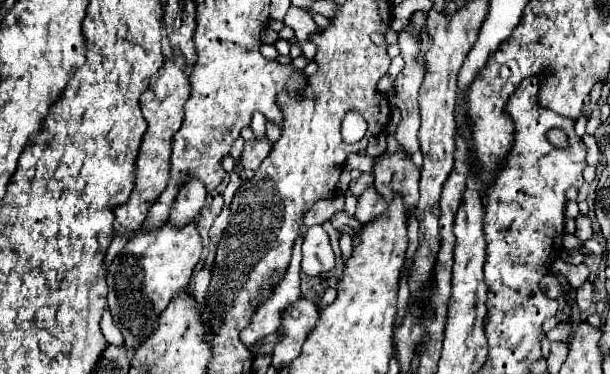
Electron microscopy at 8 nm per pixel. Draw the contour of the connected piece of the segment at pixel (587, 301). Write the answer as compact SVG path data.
M590 280L577 289L576 300L582 311L589 309L593 305L594 289Z

